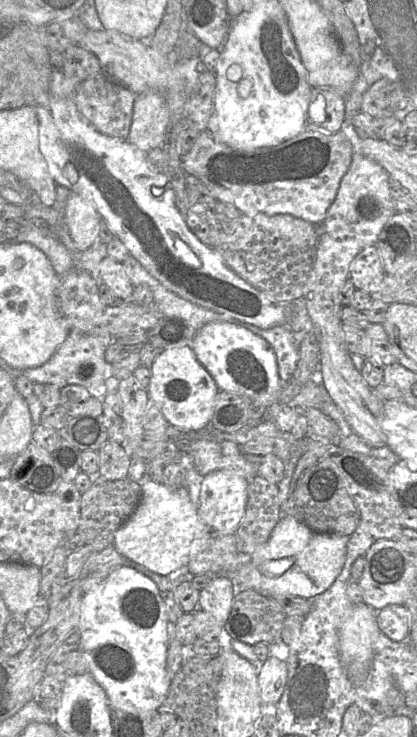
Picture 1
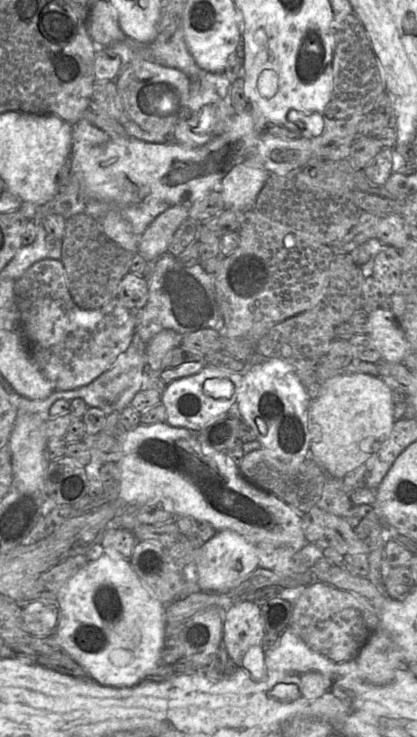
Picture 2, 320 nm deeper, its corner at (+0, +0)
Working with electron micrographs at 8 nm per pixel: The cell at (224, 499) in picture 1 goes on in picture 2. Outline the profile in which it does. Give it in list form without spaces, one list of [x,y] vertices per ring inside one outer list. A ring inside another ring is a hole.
[[[220,530],[197,549],[193,571],[202,591],[217,592],[236,588],[257,567],[256,545],[234,531]]]

